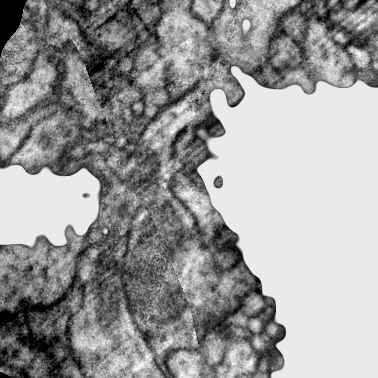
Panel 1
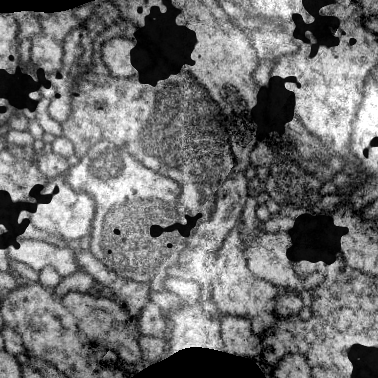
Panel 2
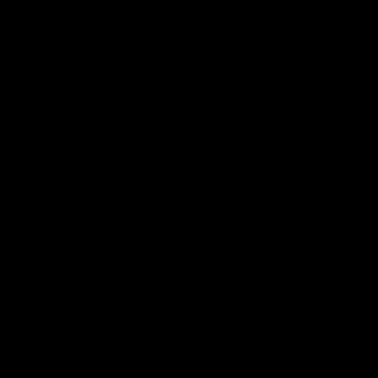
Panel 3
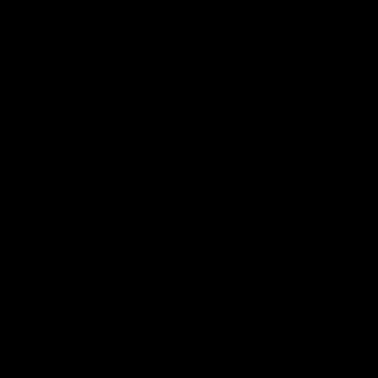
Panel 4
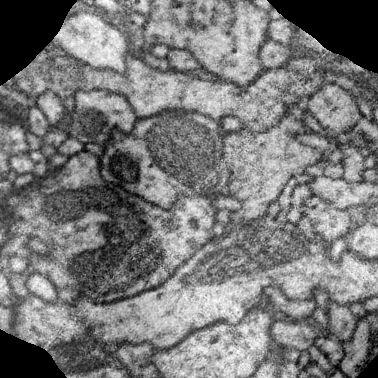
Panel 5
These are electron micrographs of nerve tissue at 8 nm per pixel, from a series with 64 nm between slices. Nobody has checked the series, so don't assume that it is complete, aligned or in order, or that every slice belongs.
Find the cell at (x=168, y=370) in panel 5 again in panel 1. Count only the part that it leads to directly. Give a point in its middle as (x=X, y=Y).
(x=33, y=262)

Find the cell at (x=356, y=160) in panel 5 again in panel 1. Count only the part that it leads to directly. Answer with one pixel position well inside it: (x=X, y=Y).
(x=150, y=14)

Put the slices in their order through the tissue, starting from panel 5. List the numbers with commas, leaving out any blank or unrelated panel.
5, 2, 1

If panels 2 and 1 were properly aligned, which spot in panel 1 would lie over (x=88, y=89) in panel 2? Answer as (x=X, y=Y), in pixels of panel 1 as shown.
(x=217, y=310)

